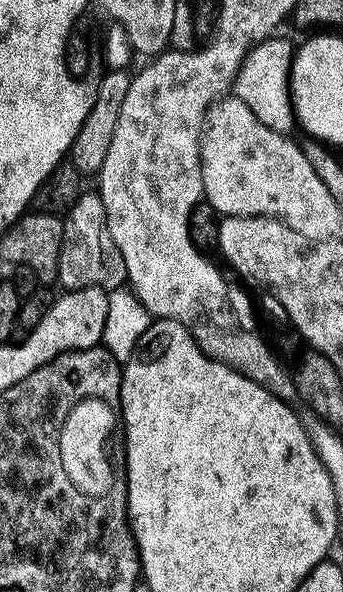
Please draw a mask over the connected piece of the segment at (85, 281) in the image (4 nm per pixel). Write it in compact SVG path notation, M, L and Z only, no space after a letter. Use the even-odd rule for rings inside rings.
M81 191L74 206L63 217L62 223L64 235L60 241L60 257L56 275L58 284L62 286L61 289L123 289L128 279L126 262L122 262L122 254L118 246L114 246L110 238L110 226L106 222L106 208L102 206L99 191Z

